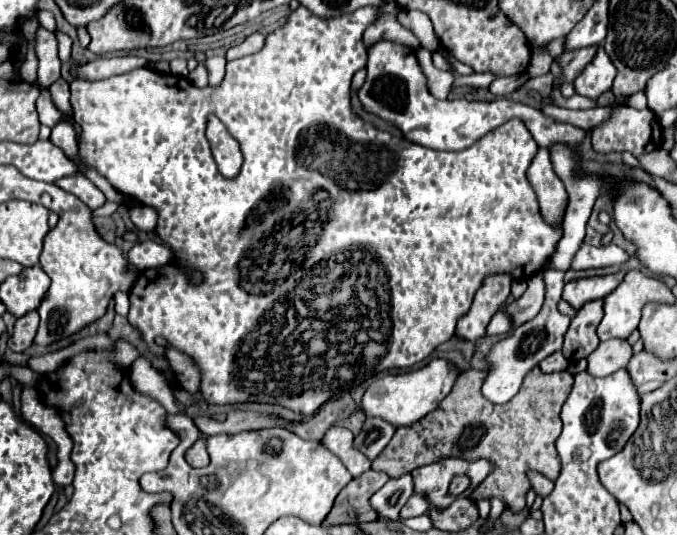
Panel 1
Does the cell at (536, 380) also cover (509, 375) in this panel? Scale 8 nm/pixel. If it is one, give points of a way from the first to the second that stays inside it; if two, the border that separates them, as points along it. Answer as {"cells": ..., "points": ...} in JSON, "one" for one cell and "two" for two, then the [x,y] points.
{"cells":"two","points":[[486,371],[481,393],[493,403],[505,404],[507,401],[512,400],[519,392],[525,377],[536,366],[539,366]]}

